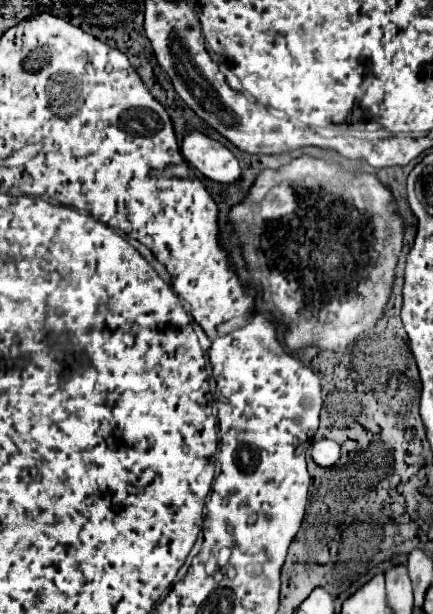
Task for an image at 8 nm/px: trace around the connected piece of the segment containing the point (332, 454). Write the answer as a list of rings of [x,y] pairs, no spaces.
[[[322,439],[312,445],[312,459],[322,467],[336,465],[338,457],[340,457],[340,445],[330,439]]]

